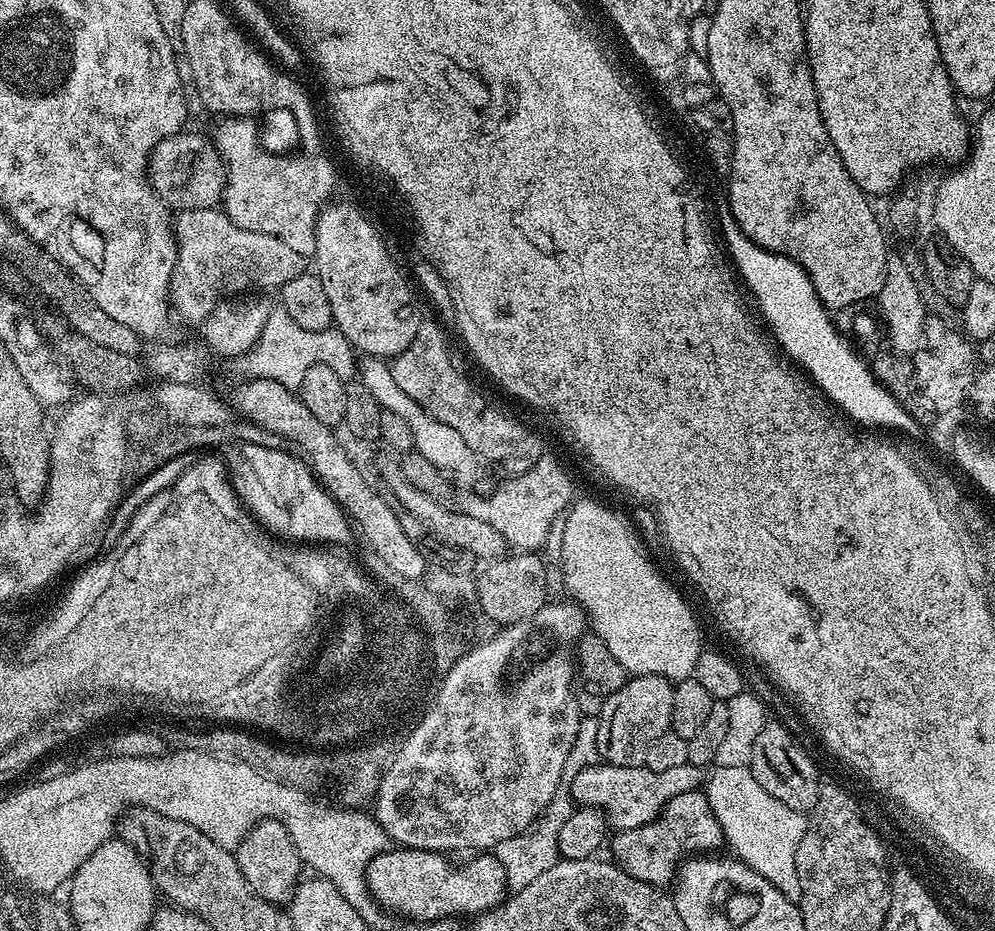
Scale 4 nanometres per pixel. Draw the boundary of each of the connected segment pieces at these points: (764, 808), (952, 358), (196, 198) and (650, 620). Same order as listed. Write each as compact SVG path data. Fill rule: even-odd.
M719 766L712 771L704 791L718 818L721 835L727 843L730 842L735 857L762 874L762 878L766 878L778 890L782 890L786 898L799 901L802 882L797 854L807 817L767 793L747 766Z
M929 315L924 321L922 342L916 352L911 353L914 362L914 382L920 400L926 402L937 414L952 412L968 398L968 391L978 371L978 356L973 341L959 327L951 328L949 321L941 315Z
M181 130L158 142L148 156L148 184L169 209L185 212L195 208L220 208L222 204L222 162L215 143L196 132Z
M580 500L569 507L566 518L566 530L563 531L562 556L558 563L558 568L564 571L564 584L568 587L568 592L573 601L584 609L584 615L588 617L588 623L591 631L598 637L602 638L602 642L606 642L606 647L610 649L610 654L614 654L614 658L618 658L618 662L622 662L625 673L632 676L645 676L646 674L654 674L661 676L670 681L687 680L693 675L695 663L702 651L700 644L700 624L696 621L696 616L692 613L692 608L686 601L680 597L680 592L676 588L671 588L666 581L660 577L661 569L657 566L649 566L644 557L640 556L639 551L630 533L627 531L626 522L629 517L620 512L615 512L612 508L607 508L604 504L599 504L596 500Z

